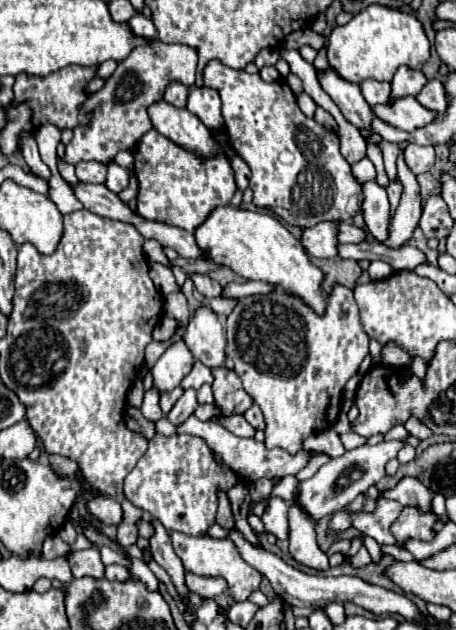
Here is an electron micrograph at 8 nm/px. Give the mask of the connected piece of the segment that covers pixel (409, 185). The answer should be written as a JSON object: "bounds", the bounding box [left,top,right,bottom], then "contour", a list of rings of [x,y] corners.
{"bounds":[383,154,421,248],"contour":[[[399,154],[397,158],[397,174],[399,174],[399,180],[403,182],[403,194],[401,194],[401,202],[397,210],[389,218],[389,228],[387,228],[389,234],[383,240],[383,244],[389,248],[405,246],[405,242],[413,238],[413,232],[421,218],[419,184],[415,180],[415,174],[407,168],[403,154]]]}

